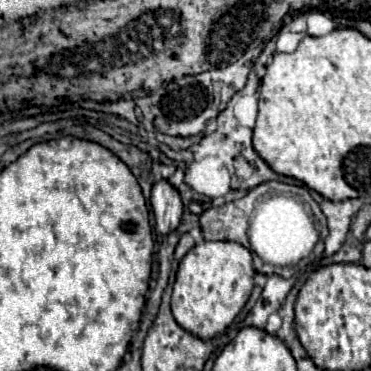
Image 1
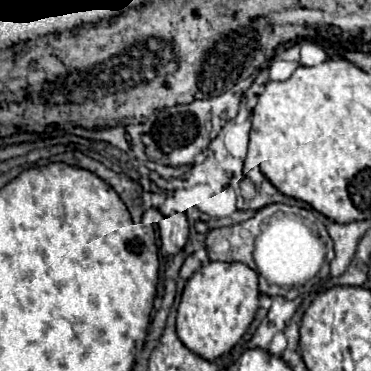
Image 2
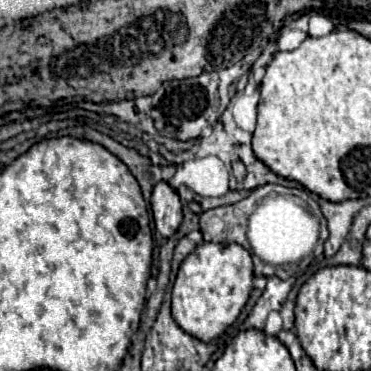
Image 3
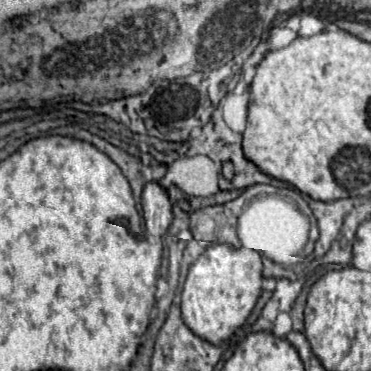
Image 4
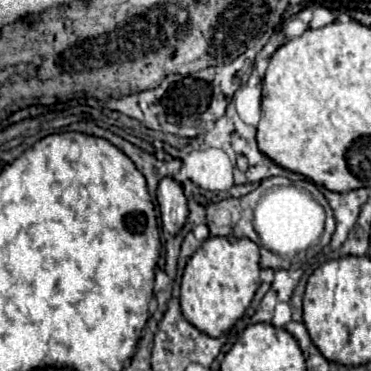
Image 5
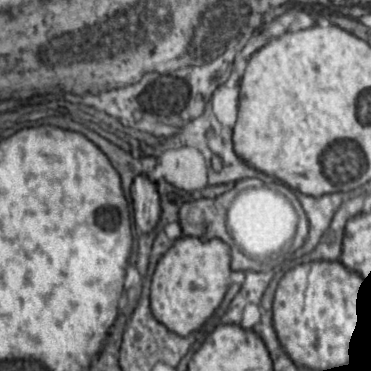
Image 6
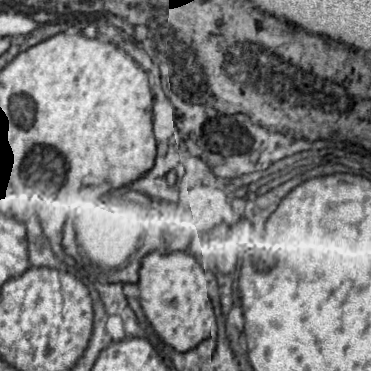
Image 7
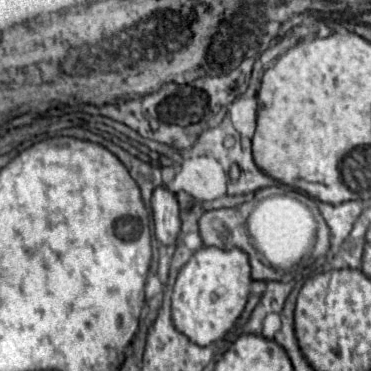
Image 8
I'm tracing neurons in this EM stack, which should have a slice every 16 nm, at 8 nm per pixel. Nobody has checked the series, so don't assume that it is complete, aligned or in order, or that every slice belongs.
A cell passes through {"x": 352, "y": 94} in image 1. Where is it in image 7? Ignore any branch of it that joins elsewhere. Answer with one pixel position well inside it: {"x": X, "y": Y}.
{"x": 73, "y": 116}

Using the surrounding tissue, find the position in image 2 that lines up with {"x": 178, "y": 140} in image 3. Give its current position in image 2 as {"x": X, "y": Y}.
{"x": 169, "y": 168}

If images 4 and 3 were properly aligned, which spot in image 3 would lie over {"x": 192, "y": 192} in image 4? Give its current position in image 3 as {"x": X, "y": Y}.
{"x": 202, "y": 193}

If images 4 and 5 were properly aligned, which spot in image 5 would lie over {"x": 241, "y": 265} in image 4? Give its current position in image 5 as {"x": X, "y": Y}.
{"x": 238, "y": 256}

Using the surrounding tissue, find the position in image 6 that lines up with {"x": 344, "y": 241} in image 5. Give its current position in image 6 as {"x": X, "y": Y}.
{"x": 316, "y": 245}

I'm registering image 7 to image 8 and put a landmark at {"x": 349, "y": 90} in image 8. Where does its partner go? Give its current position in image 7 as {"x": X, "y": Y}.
{"x": 61, "y": 90}

